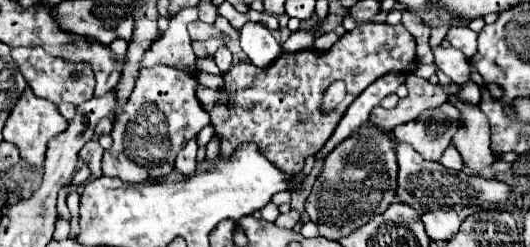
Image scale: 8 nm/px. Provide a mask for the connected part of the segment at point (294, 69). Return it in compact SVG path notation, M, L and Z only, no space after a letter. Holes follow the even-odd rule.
M364 22L358 24L352 32L346 32L328 52L314 52L314 50L302 50L302 52L284 52L276 62L272 62L268 68L256 68L248 62L238 62L230 68L230 72L224 74L224 92L212 92L206 86L198 86L196 94L204 106L204 110L212 118L212 126L216 128L216 134L222 136L220 154L230 156L234 148L244 142L252 140L258 144L260 152L274 162L284 172L300 172L304 168L304 160L310 154L320 152L328 138L334 134L340 118L348 110L348 106L368 88L372 82L376 82L380 76L398 72L406 74L416 68L416 40L414 36L402 26L390 26L386 22ZM334 80L344 80L346 84L346 98L330 112L322 110L322 96L328 90L328 86Z

